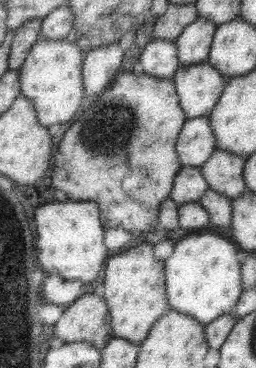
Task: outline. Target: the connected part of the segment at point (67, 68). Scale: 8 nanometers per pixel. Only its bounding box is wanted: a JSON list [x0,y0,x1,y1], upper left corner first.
[19,37,87,127]

